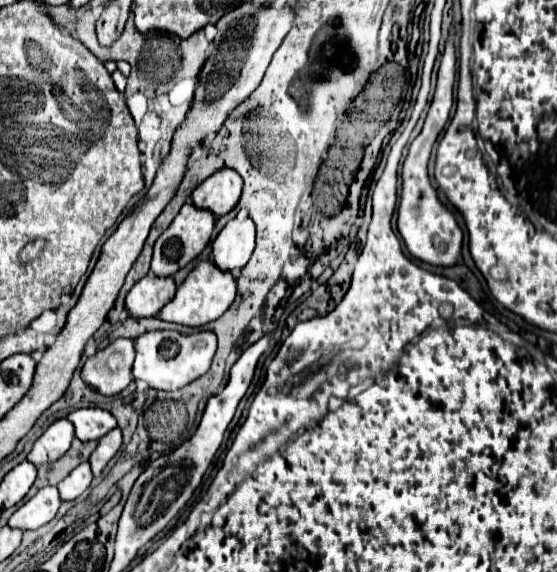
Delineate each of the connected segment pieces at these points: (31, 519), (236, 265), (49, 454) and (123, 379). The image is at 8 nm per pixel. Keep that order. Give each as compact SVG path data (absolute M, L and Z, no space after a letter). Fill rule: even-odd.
M56 487L40 489L32 499L28 499L8 521L8 527L16 529L38 529L50 523L60 507L60 497Z
M234 217L212 243L212 263L216 263L222 271L242 269L254 251L254 235L256 227L250 217Z
M58 419L34 443L32 451L28 453L28 461L34 463L36 467L52 463L70 449L72 439L74 439L74 425L68 419Z
M116 339L84 363L82 379L90 389L102 395L118 395L132 381L132 363L134 341Z

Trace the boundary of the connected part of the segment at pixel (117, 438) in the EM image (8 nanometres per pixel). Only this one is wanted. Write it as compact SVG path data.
M118 429L110 431L110 435L104 435L98 441L98 447L90 455L90 467L92 467L94 477L98 477L102 473L106 463L118 453L120 445L122 445L122 431L118 431Z

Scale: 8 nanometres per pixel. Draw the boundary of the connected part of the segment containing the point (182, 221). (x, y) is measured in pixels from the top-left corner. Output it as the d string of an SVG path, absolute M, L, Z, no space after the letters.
M186 201L184 207L180 209L180 213L170 223L170 227L154 243L154 255L152 255L152 267L150 267L152 273L156 277L172 277L178 269L188 265L194 257L198 257L204 251L204 247L210 241L212 229L214 229L214 215L210 211L194 207L190 201Z

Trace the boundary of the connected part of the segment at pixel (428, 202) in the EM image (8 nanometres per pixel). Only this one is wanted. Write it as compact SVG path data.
M450 29L448 41L446 41L446 49L440 61L440 71L438 71L438 83L436 83L436 91L434 91L434 99L432 105L428 109L428 117L426 123L420 131L420 135L412 141L408 157L404 161L402 167L402 199L400 199L400 207L397 207L398 220L397 226L404 245L408 249L408 253L428 265L434 267L452 267L458 263L460 257L460 249L462 249L462 229L456 221L456 217L452 215L452 211L438 199L436 189L430 183L428 177L428 161L432 155L432 147L440 135L440 131L444 129L448 117L450 117L450 109L454 103L454 81L456 81L456 43L454 43L454 29Z

